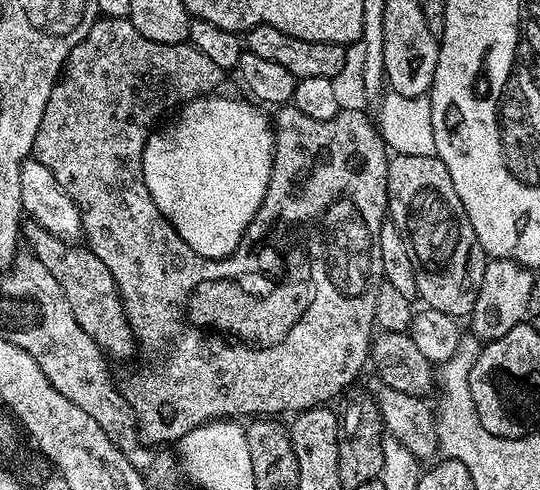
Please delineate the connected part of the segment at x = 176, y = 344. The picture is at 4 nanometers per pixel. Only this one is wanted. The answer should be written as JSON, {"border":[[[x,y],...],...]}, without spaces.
{"border":[[[101,17],[98,18],[96,23],[91,25],[91,29],[87,33],[87,37],[83,41],[79,41],[79,45],[75,45],[75,49],[71,49],[69,60],[65,62],[65,70],[61,72],[61,77],[51,89],[51,97],[47,101],[47,109],[43,109],[43,121],[39,121],[39,133],[35,133],[35,145],[33,146],[33,155],[43,165],[47,165],[47,169],[51,169],[51,173],[55,177],[55,181],[64,191],[73,199],[73,203],[79,209],[81,214],[81,230],[83,232],[84,242],[87,244],[90,251],[95,253],[95,257],[99,257],[99,261],[103,261],[103,265],[107,265],[107,269],[111,269],[111,277],[115,277],[115,285],[117,292],[125,305],[125,316],[133,330],[133,336],[137,339],[139,348],[139,360],[141,364],[137,367],[137,372],[130,377],[126,383],[123,383],[123,390],[129,396],[129,404],[137,418],[137,434],[142,443],[146,445],[158,445],[157,443],[173,443],[176,444],[187,433],[191,433],[191,429],[202,427],[204,423],[224,419],[226,417],[241,417],[237,415],[249,415],[245,417],[281,417],[284,411],[288,413],[296,413],[299,411],[306,411],[311,407],[320,407],[328,404],[329,399],[333,399],[340,393],[344,387],[349,387],[353,383],[353,378],[360,373],[364,367],[369,363],[369,344],[375,334],[375,324],[373,318],[375,317],[375,293],[379,289],[379,285],[383,282],[383,261],[379,261],[379,229],[381,224],[386,222],[387,208],[389,205],[389,190],[387,189],[387,173],[389,172],[390,156],[387,154],[385,142],[381,140],[380,130],[375,126],[374,120],[366,116],[366,112],[362,111],[338,111],[335,117],[331,117],[331,121],[315,121],[315,117],[307,117],[307,113],[299,113],[299,109],[292,105],[285,105],[280,108],[281,111],[275,115],[275,130],[273,132],[273,168],[271,169],[271,177],[267,185],[267,193],[265,199],[259,205],[259,209],[255,213],[255,217],[247,225],[244,235],[241,236],[239,245],[233,252],[225,259],[208,259],[202,255],[197,255],[195,249],[191,249],[191,245],[187,245],[187,241],[183,241],[183,237],[177,235],[177,231],[169,224],[169,220],[165,218],[165,214],[161,212],[156,205],[153,204],[151,193],[145,184],[143,177],[143,169],[141,168],[141,154],[145,148],[145,143],[148,141],[151,132],[154,130],[157,118],[164,113],[168,107],[172,109],[180,108],[182,105],[189,102],[190,99],[195,99],[199,95],[207,95],[218,90],[217,87],[221,82],[227,79],[226,72],[219,69],[219,65],[212,63],[210,59],[204,54],[199,53],[199,49],[195,49],[193,44],[186,41],[183,43],[163,45],[157,41],[149,41],[135,29],[132,21],[127,17]]]}

